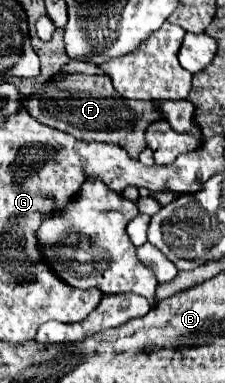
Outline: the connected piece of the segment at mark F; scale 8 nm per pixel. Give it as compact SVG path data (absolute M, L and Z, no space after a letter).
M63 74L59 78L53 78L43 86L43 92L31 94L23 100L23 108L41 124L49 128L57 128L59 110L63 108L63 130L77 140L103 140L103 142L115 142L123 146L133 158L139 156L139 152L145 148L145 130L151 122L161 120L161 114L155 108L155 102L139 102L139 100L125 100L119 96L119 92L113 88L113 82L107 74Z

